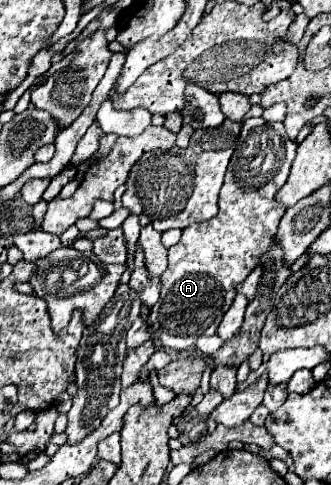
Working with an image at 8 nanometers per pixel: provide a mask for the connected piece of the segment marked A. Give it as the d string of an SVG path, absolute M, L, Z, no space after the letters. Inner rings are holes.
M247 118L241 124L237 148L231 156L225 182L219 192L219 214L207 222L191 224L183 230L181 240L169 248L169 268L161 276L161 296L149 312L149 328L169 350L183 352L195 346L199 336L213 336L223 314L233 304L237 284L241 284L253 268L261 264L261 256L269 250L277 232L277 224L285 208L277 206L275 192L285 184L297 144L285 136L283 122L267 122L265 118Z

